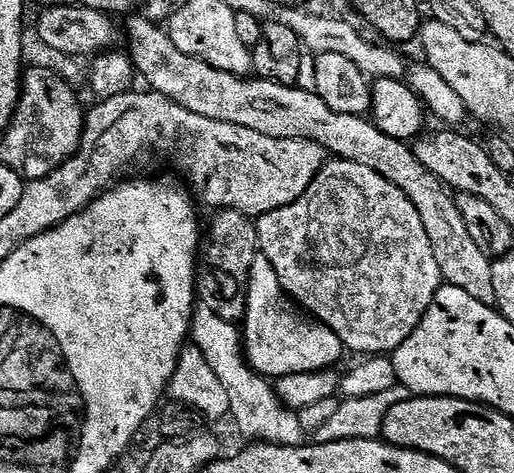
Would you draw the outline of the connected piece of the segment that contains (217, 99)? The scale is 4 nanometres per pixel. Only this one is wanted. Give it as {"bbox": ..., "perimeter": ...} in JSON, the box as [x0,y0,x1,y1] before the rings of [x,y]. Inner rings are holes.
{"bbox":[128,17,495,306],"perimeter":[[[138,17],[129,21],[128,47],[135,74],[141,80],[144,78],[151,90],[182,105],[182,109],[214,121],[254,129],[266,137],[309,139],[335,158],[366,165],[366,169],[374,169],[374,173],[386,177],[386,181],[398,185],[398,189],[402,189],[402,193],[414,201],[414,209],[418,209],[418,217],[422,217],[422,226],[430,239],[430,249],[434,249],[434,261],[438,261],[441,280],[449,287],[465,290],[476,301],[495,306],[491,277],[493,260],[488,259],[478,245],[474,245],[470,233],[466,233],[466,225],[462,222],[453,196],[440,180],[424,168],[415,150],[405,140],[386,137],[386,133],[378,130],[376,124],[367,118],[335,112],[315,91],[214,69],[206,61],[182,53],[182,49],[170,41],[167,30],[148,18]]]}

